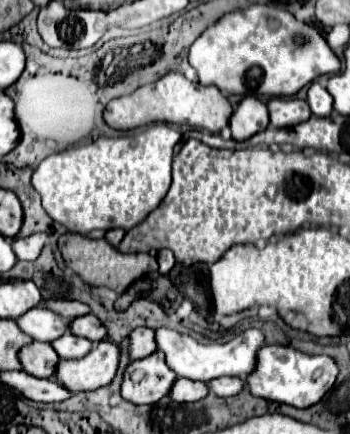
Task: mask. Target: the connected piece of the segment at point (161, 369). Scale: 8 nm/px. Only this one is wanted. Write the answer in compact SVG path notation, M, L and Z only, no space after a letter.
M161 350L143 360L135 360L125 370L121 396L133 404L155 404L169 398L177 374L167 366Z

